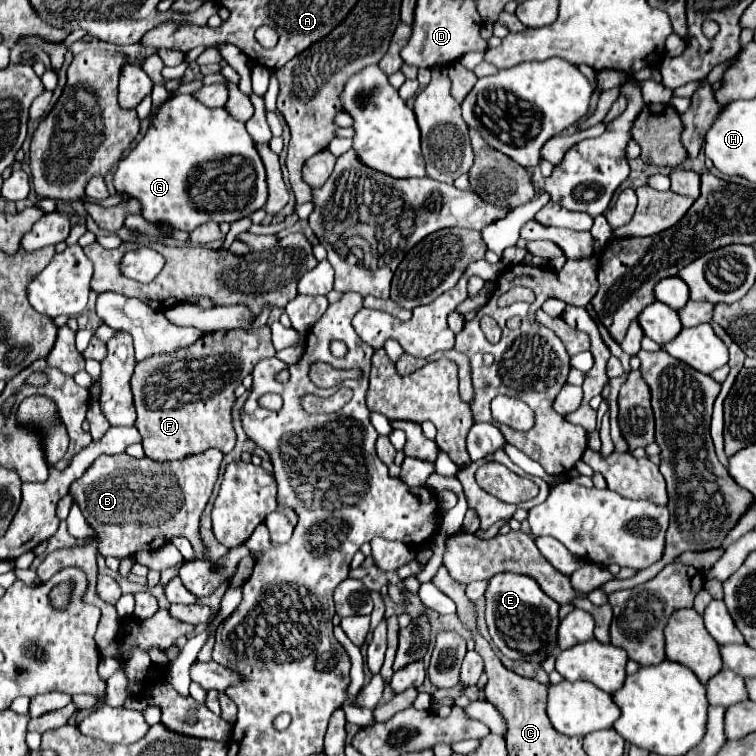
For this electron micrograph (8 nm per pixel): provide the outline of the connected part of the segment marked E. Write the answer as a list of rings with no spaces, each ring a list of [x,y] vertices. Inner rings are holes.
[[[501,572],[489,580],[487,586],[487,626],[493,644],[511,660],[543,662],[551,654],[557,654],[557,630],[559,630],[559,604],[551,600],[535,580],[523,574]]]

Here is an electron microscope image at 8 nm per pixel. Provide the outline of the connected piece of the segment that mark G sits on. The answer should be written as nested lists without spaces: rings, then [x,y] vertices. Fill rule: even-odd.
[[[189,94],[171,96],[157,110],[157,118],[149,126],[145,138],[119,162],[113,184],[117,190],[127,192],[141,202],[145,220],[167,220],[167,224],[185,232],[191,232],[205,222],[231,224],[239,218],[251,216],[267,204],[265,168],[249,132],[245,130],[245,124],[233,120],[225,112],[225,108],[207,108]],[[205,166],[217,166],[217,172],[193,174],[195,170],[201,170]]]

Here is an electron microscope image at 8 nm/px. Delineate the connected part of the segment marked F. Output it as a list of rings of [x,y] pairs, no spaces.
[[[269,326],[259,328],[253,334],[241,330],[219,330],[203,334],[191,348],[183,352],[171,352],[167,356],[151,356],[151,360],[141,360],[135,366],[135,374],[131,380],[135,408],[137,408],[137,430],[143,436],[143,448],[151,460],[179,460],[185,456],[201,454],[207,448],[219,448],[223,454],[229,454],[235,446],[235,430],[231,424],[231,406],[235,402],[235,388],[241,380],[253,370],[253,366],[263,360],[275,356],[275,348],[271,344]]]

